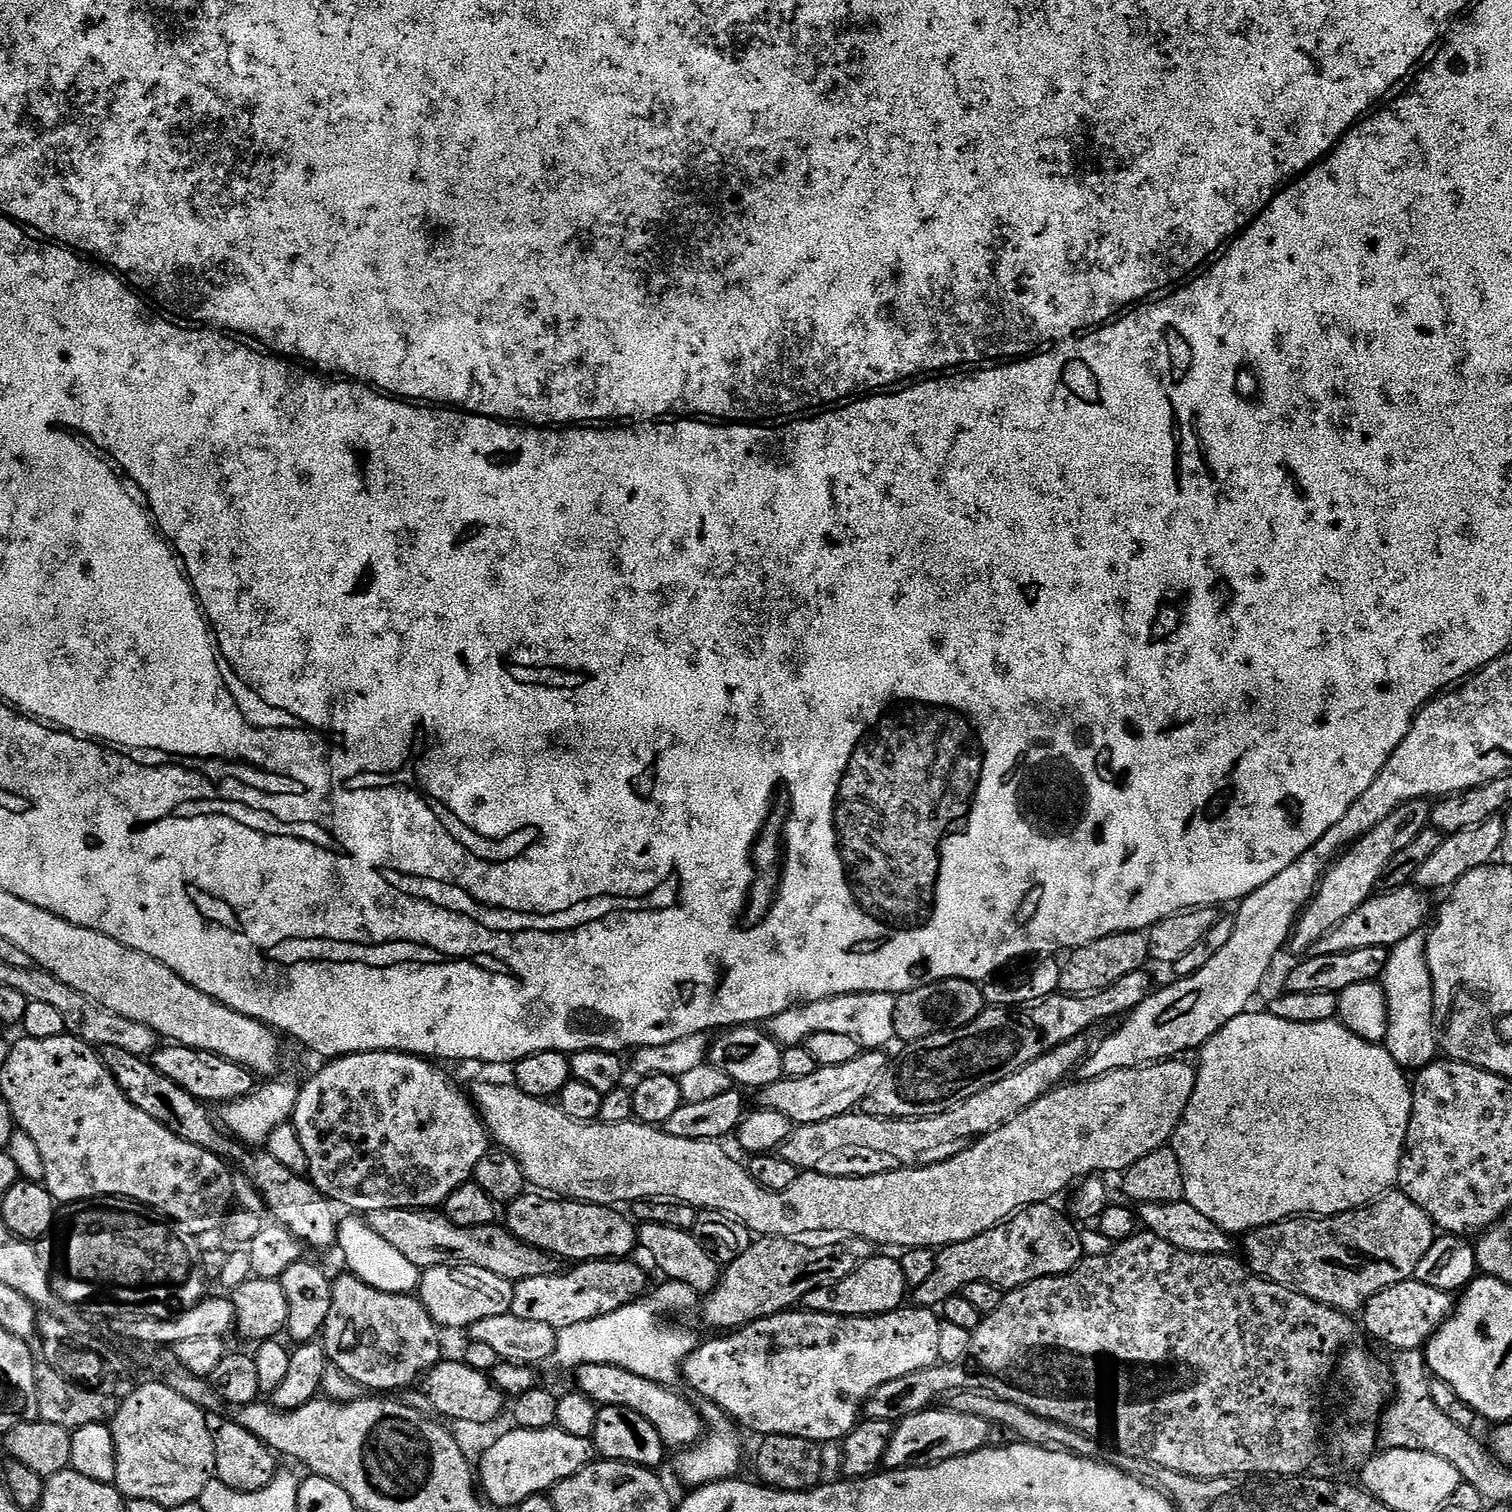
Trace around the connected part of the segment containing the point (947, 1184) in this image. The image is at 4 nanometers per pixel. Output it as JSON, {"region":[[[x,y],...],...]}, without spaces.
{"region":[[[1180,1058],[1161,1060],[1160,1063],[1148,1064],[1145,1068],[1114,1070],[1110,1074],[1099,1076],[1093,1080],[1080,1080],[1079,1082],[1075,1082],[1076,1084],[1072,1084],[1073,1082],[1065,1083],[1063,1086],[1055,1088],[1054,1091],[1046,1093],[1042,1098],[1038,1098],[1038,1102],[1034,1102],[1022,1115],[1014,1118],[1014,1122],[1006,1122],[1006,1126],[994,1130],[994,1134],[980,1137],[979,1140],[969,1144],[965,1152],[958,1154],[954,1158],[950,1158],[946,1162],[928,1164],[925,1168],[900,1168],[896,1172],[883,1172],[882,1174],[874,1174],[873,1176],[823,1176],[817,1172],[801,1171],[799,1178],[794,1182],[794,1186],[790,1186],[790,1190],[782,1190],[781,1192],[771,1192],[762,1186],[758,1186],[758,1182],[754,1182],[754,1178],[750,1178],[747,1167],[743,1163],[739,1164],[734,1157],[728,1156],[727,1150],[723,1148],[725,1145],[715,1140],[674,1138],[669,1132],[665,1132],[659,1127],[650,1124],[641,1124],[639,1122],[629,1122],[626,1124],[601,1124],[599,1122],[593,1122],[583,1124],[574,1118],[570,1118],[555,1103],[534,1098],[516,1087],[515,1083],[512,1082],[508,1082],[508,1084],[480,1084],[476,1089],[471,1089],[470,1095],[480,1113],[481,1120],[488,1127],[489,1137],[519,1162],[524,1171],[525,1181],[531,1187],[532,1184],[536,1187],[533,1189],[539,1190],[544,1194],[551,1194],[556,1198],[583,1200],[586,1204],[607,1204],[609,1206],[624,1206],[620,1205],[624,1203],[627,1205],[629,1203],[628,1196],[632,1196],[631,1198],[635,1198],[636,1200],[667,1198],[693,1204],[697,1210],[724,1212],[727,1216],[732,1216],[738,1222],[742,1222],[753,1234],[760,1238],[766,1236],[808,1238],[811,1237],[808,1236],[811,1232],[828,1232],[827,1234],[861,1236],[863,1240],[870,1241],[874,1246],[889,1244],[892,1248],[900,1248],[899,1250],[910,1248],[934,1248],[939,1250],[948,1244],[966,1242],[978,1234],[990,1231],[997,1224],[1004,1223],[1005,1220],[1015,1216],[1017,1212],[1027,1208],[1030,1204],[1042,1204],[1051,1201],[1053,1199],[1051,1196],[1058,1195],[1063,1188],[1069,1187],[1068,1189],[1071,1189],[1073,1185],[1083,1181],[1087,1177],[1095,1177],[1097,1174],[1107,1174],[1106,1172],[1123,1174],[1127,1168],[1134,1166],[1134,1162],[1138,1162],[1138,1158],[1146,1158],[1146,1154],[1165,1147],[1175,1134],[1182,1114],[1186,1114],[1186,1106],[1190,1106],[1190,1094],[1194,1094],[1196,1068],[1193,1065],[1183,1064],[1184,1062]]]}

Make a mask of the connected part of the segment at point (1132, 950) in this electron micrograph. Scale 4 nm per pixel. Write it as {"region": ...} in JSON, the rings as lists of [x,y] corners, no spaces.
{"region":[[[1147,931],[1142,932],[1119,932],[1110,934],[1106,938],[1098,938],[1081,948],[1073,948],[1067,953],[1068,961],[1065,959],[1061,963],[1062,978],[1060,979],[1060,992],[1070,996],[1091,996],[1093,992],[1101,992],[1114,982],[1122,982],[1126,974],[1143,972],[1150,964],[1150,942],[1148,941]]]}

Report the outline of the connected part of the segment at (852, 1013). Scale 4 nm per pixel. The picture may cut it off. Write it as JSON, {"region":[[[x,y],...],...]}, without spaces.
{"region":[[[851,992],[850,994],[842,994],[841,996],[831,996],[830,998],[826,998],[825,1000],[815,1000],[814,1002],[810,1002],[809,1004],[803,1006],[797,1006],[791,1008],[790,1010],[786,1010],[782,1014],[778,1014],[772,1021],[770,1021],[770,1032],[773,1037],[781,1045],[784,1046],[800,1046],[807,1041],[808,1037],[813,1036],[814,1034],[846,1034],[846,1038],[854,1038],[854,1042],[858,1042],[860,1044],[861,1049],[864,1050],[884,1050],[889,1046],[888,1043],[893,1043],[896,1031],[894,1030],[894,1006],[896,1005],[896,996],[890,992]]]}

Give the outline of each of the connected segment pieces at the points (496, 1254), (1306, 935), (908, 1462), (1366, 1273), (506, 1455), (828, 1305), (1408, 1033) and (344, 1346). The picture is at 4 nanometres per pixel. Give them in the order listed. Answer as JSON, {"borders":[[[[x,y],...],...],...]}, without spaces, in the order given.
{"borders":[[[[403,1208],[402,1210],[378,1210],[367,1217],[371,1226],[394,1250],[399,1250],[409,1262],[421,1270],[434,1266],[478,1266],[478,1270],[490,1270],[498,1278],[513,1282],[526,1278],[555,1276],[562,1264],[546,1250],[538,1250],[522,1242],[507,1227],[499,1223],[486,1226],[454,1226],[440,1210]]],[[[1411,800],[1398,806],[1394,814],[1382,818],[1382,822],[1374,826],[1374,830],[1349,844],[1320,879],[1315,896],[1300,913],[1290,937],[1290,948],[1307,953],[1327,932],[1334,930],[1342,922],[1342,918],[1346,918],[1346,914],[1354,914],[1354,910],[1358,910],[1358,906],[1362,906],[1362,902],[1366,902],[1377,891],[1382,870],[1386,870],[1390,858],[1394,858],[1398,850],[1410,846],[1410,842],[1414,842],[1414,838],[1418,838],[1418,834],[1429,827],[1431,818],[1432,804],[1429,801]]],[[[933,1406],[926,1412],[910,1414],[910,1418],[893,1427],[883,1467],[888,1470],[931,1468],[933,1464],[941,1464],[950,1458],[977,1452],[988,1443],[989,1427],[982,1418],[974,1418],[974,1414],[958,1414],[947,1406]]],[[[1393,1190],[1369,1207],[1343,1212],[1340,1216],[1297,1216],[1256,1228],[1247,1233],[1243,1240],[1244,1252],[1248,1255],[1247,1267],[1257,1276],[1292,1288],[1306,1298],[1314,1298],[1345,1314],[1356,1314],[1367,1306],[1374,1294],[1398,1282],[1413,1279],[1418,1262],[1422,1262],[1426,1250],[1430,1250],[1437,1235],[1431,1218],[1417,1204],[1410,1202],[1410,1198],[1406,1198],[1403,1192]]],[[[513,1427],[512,1432],[500,1436],[484,1452],[480,1464],[478,1460],[478,1484],[486,1497],[487,1503],[496,1505],[497,1509],[519,1509],[526,1498],[547,1493],[555,1488],[558,1482],[578,1474],[586,1465],[594,1459],[594,1445],[589,1438],[574,1438],[574,1434],[566,1434],[561,1428],[547,1428],[546,1430],[526,1430]]],[[[873,1254],[865,1264],[858,1266],[858,1270],[854,1270],[854,1274],[830,1286],[810,1290],[810,1294],[803,1298],[803,1307],[810,1312],[835,1316],[885,1316],[888,1312],[896,1311],[905,1303],[904,1295],[909,1295],[910,1289],[899,1259],[892,1256]]],[[[1420,934],[1398,942],[1389,951],[1382,977],[1382,987],[1388,1003],[1388,1029],[1383,1045],[1388,1049],[1390,1058],[1394,1058],[1394,1062],[1398,1062],[1398,1066],[1405,1070],[1424,1068],[1438,1056],[1438,993],[1432,984],[1430,966],[1426,958],[1427,949],[1425,937]]],[[[354,1275],[336,1276],[332,1282],[330,1314],[326,1314],[326,1326],[322,1333],[324,1351],[327,1352],[331,1367],[350,1378],[361,1389],[373,1388],[376,1394],[396,1394],[399,1388],[419,1385],[424,1375],[440,1363],[441,1329],[430,1318],[426,1306],[412,1294],[386,1294],[374,1290]]]]}

